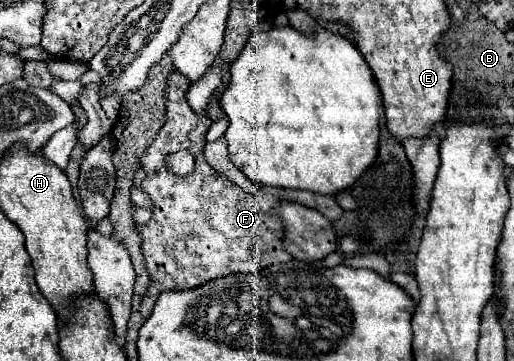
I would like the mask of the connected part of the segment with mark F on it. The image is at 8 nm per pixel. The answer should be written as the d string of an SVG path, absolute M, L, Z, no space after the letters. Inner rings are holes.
M173 72L169 76L169 88L167 88L167 122L161 128L159 136L155 138L153 146L147 148L147 152L141 158L141 166L147 172L147 178L143 182L143 192L149 194L151 202L153 202L153 216L147 222L147 226L141 226L141 240L143 240L143 260L149 272L149 288L141 300L141 316L147 320L147 316L153 310L153 304L157 300L157 296L163 290L187 290L187 288L195 288L201 286L203 282L211 280L211 278L219 278L219 276L229 276L229 274L237 274L237 272L255 272L261 270L265 266L277 264L277 262L287 262L291 260L291 256L283 250L281 246L281 224L275 222L275 218L271 220L271 216L267 214L277 202L279 198L273 196L271 192L255 192L249 194L241 188L237 188L227 176L215 172L201 156L203 146L205 146L205 134L211 126L211 120L205 114L195 114L187 100L189 82L183 74ZM180 150L190 152L196 159L195 170L187 176L177 176L175 172L171 172L166 166L166 157L171 153ZM261 238L267 246L267 252L263 252L259 258L255 258L253 252L253 242Z

